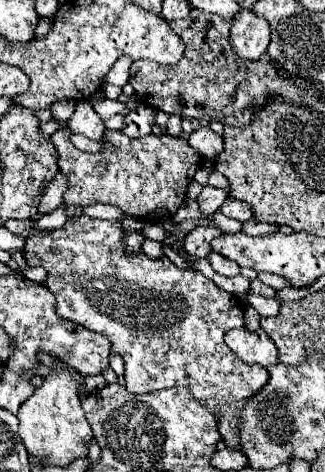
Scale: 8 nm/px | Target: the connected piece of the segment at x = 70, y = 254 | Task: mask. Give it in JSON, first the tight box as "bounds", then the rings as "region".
{"bounds":[25,215,267,447],"region":[[[81,215],[77,219],[69,219],[61,229],[55,229],[51,233],[47,233],[45,237],[43,235],[33,235],[29,237],[27,245],[25,245],[25,257],[27,257],[27,265],[43,265],[47,269],[47,279],[45,279],[45,285],[49,287],[49,291],[55,293],[57,297],[57,313],[65,319],[73,319],[75,323],[91,329],[91,331],[97,331],[101,335],[105,335],[109,341],[111,341],[111,353],[115,355],[121,355],[123,361],[125,361],[125,387],[127,391],[131,393],[151,393],[151,391],[159,391],[159,389],[169,389],[169,387],[185,387],[191,391],[191,395],[203,405],[207,407],[215,419],[217,419],[217,429],[219,429],[219,435],[221,439],[229,445],[229,447],[237,447],[237,423],[239,423],[239,411],[243,409],[243,403],[247,397],[251,397],[255,391],[259,391],[259,387],[263,387],[263,381],[267,381],[267,369],[259,367],[259,365],[247,365],[243,363],[223,341],[223,335],[225,331],[229,329],[239,329],[243,327],[243,315],[245,315],[245,307],[241,301],[237,301],[235,295],[219,289],[211,279],[207,279],[205,275],[201,275],[199,271],[183,271],[183,269],[177,269],[167,257],[163,259],[151,259],[147,255],[135,255],[135,257],[127,257],[123,255],[123,247],[121,247],[121,223],[117,221],[103,221],[103,219],[89,219],[87,215]]]}

